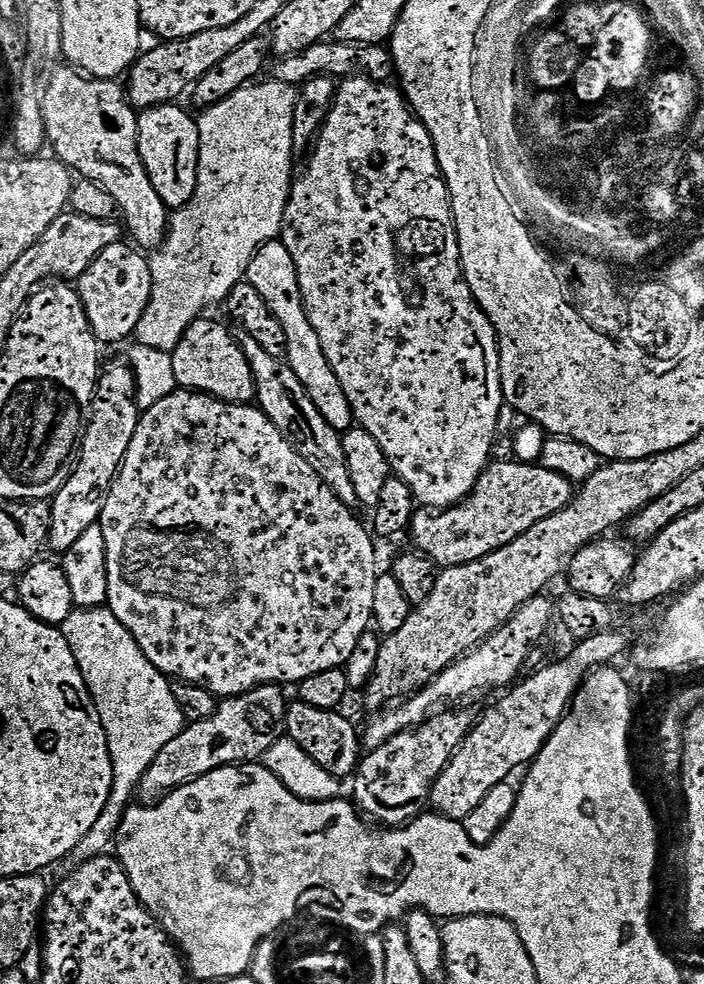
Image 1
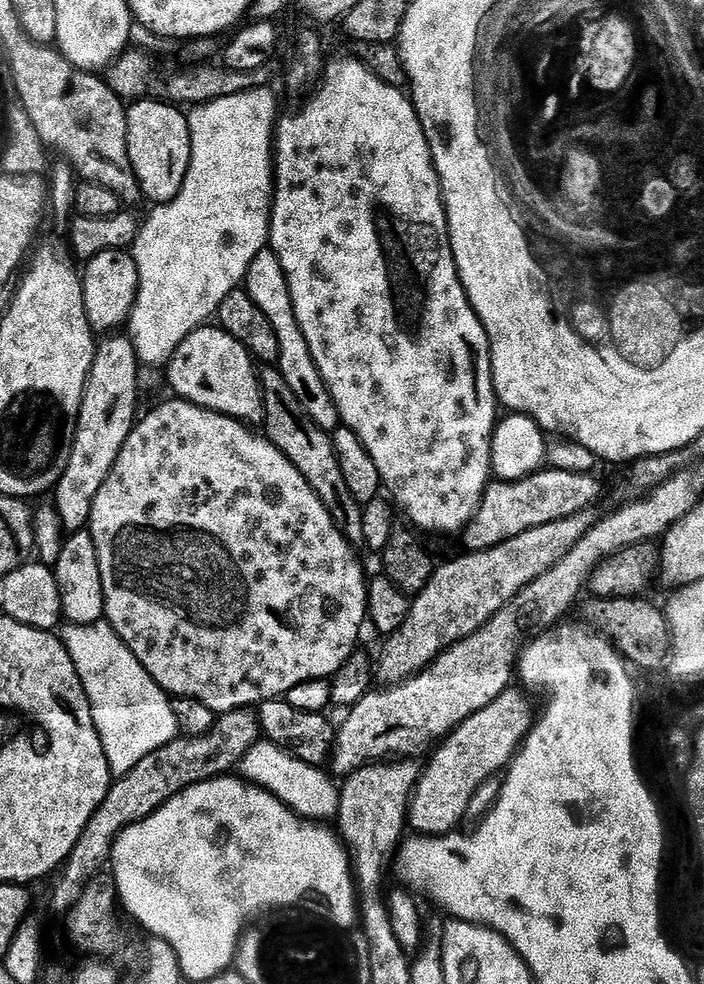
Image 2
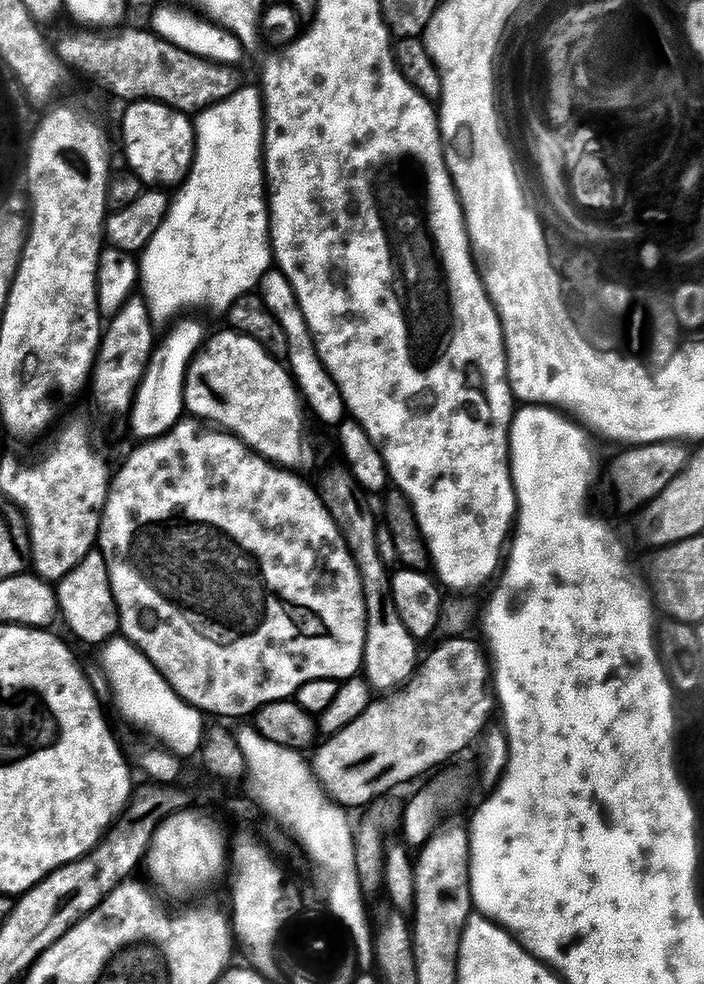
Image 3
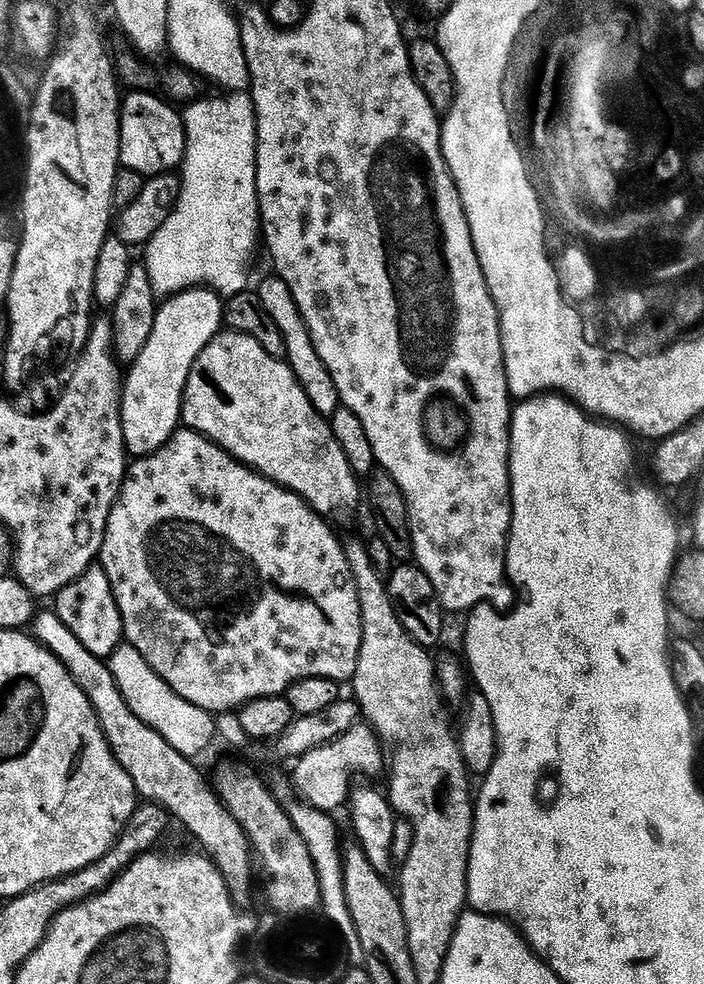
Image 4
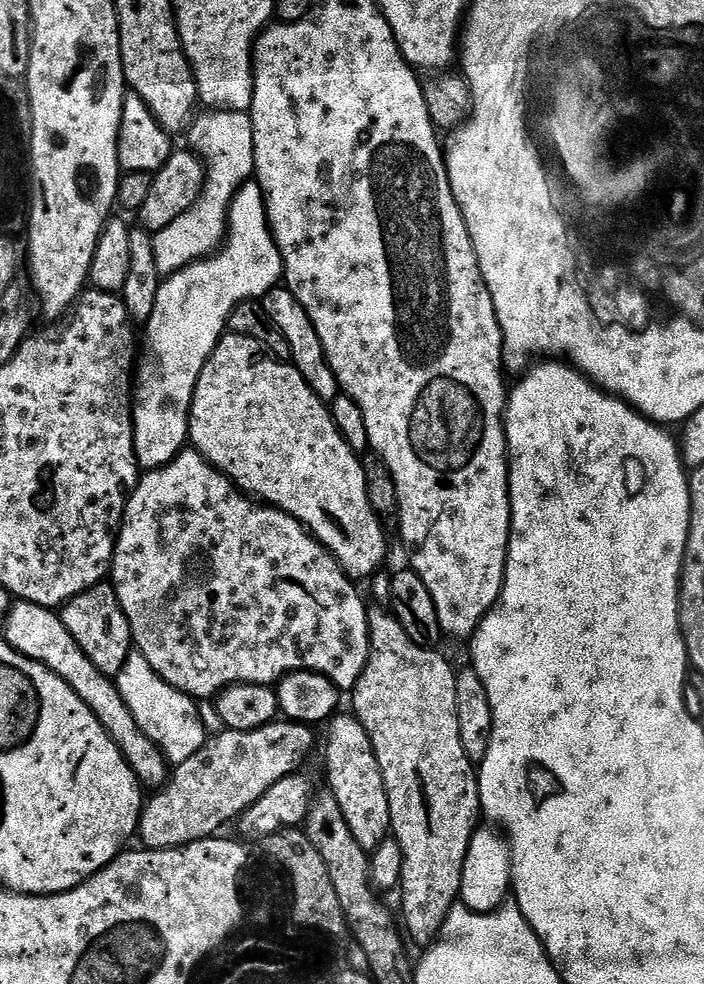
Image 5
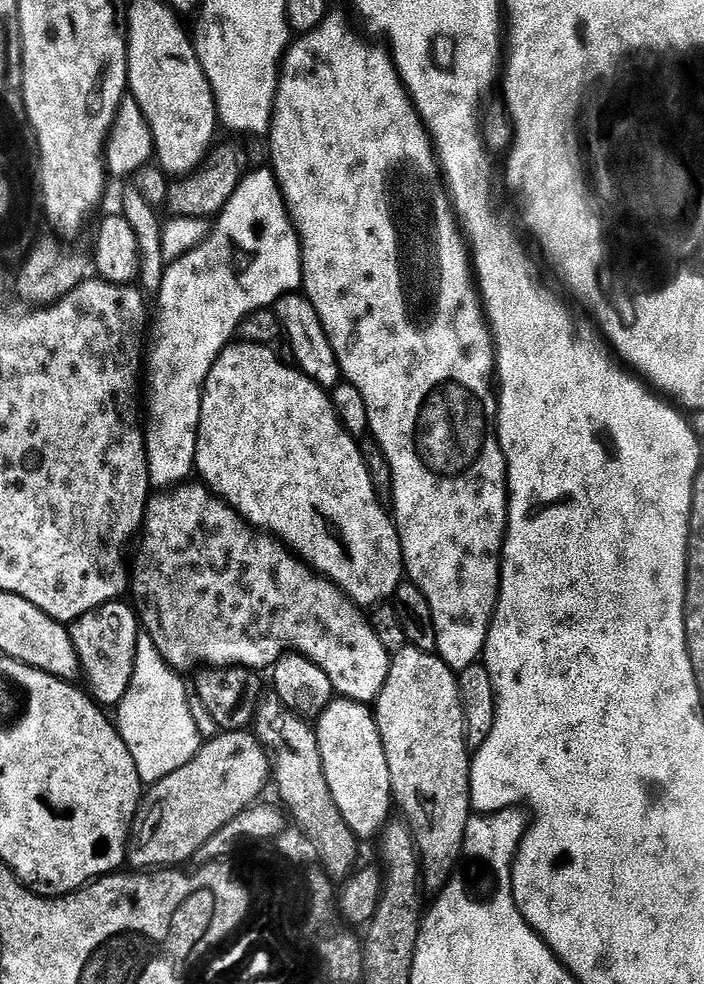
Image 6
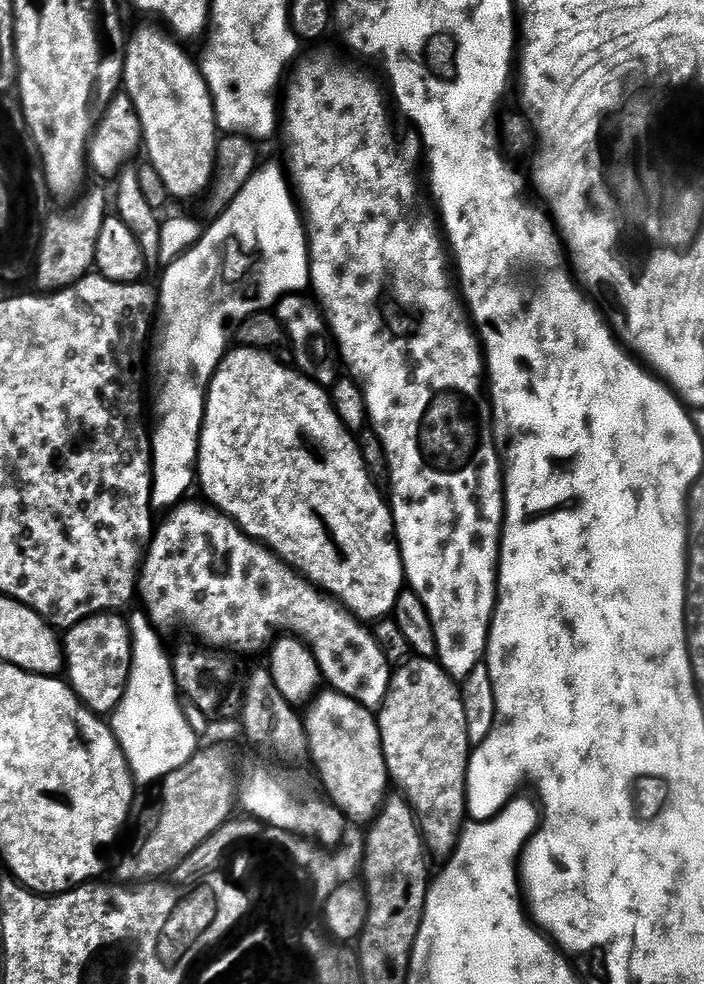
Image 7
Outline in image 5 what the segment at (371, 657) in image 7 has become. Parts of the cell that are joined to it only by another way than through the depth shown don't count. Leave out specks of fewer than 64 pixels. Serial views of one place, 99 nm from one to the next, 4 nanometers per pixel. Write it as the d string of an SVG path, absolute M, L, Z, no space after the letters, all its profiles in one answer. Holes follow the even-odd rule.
M185 450L180 452L172 461L161 468L153 468L145 471L140 479L136 481L136 488L131 496L128 497L128 505L124 511L124 520L120 523L120 532L116 536L116 549L112 555L112 566L110 569L110 583L118 594L118 602L122 606L122 610L126 614L126 618L130 622L130 630L132 631L132 642L135 651L140 652L146 658L146 662L150 662L150 666L162 677L170 686L174 686L179 692L184 692L187 696L191 696L193 700L199 702L201 700L212 700L219 696L223 688L229 688L232 684L271 684L289 676L291 672L320 672L324 676L328 676L336 683L336 687L341 690L351 690L355 688L358 678L362 674L362 670L368 661L368 651L370 650L370 638L368 637L368 610L369 605L364 604L364 600L360 597L360 592L355 588L353 577L345 572L342 565L334 559L331 552L327 552L325 548L317 542L312 533L299 524L290 514L286 514L281 508L273 508L270 504L257 502L253 497L243 493L233 484L229 476L222 475L221 472L210 463L201 452L195 450Z

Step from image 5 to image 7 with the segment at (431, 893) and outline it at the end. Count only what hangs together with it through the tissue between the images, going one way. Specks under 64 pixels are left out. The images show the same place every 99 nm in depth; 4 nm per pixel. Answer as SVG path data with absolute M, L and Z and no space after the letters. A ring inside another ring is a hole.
M409 658L392 673L392 685L379 713L380 737L388 774L393 785L412 805L433 857L447 858L456 849L468 816L468 758L470 745L466 734L466 710L462 710L461 685L432 658Z

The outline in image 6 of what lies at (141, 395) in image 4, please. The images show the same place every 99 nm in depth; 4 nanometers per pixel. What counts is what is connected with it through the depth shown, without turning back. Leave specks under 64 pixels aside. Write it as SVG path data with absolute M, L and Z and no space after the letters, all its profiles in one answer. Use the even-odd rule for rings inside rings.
M267 167L256 168L241 179L233 196L215 217L207 238L164 269L164 281L158 297L160 309L154 312L150 347L146 352L144 441L148 451L148 479L157 489L174 486L191 477L188 475L193 475L204 383L220 352L237 335L241 322L251 312L272 308L280 297L297 291L301 284L300 240L288 215L288 205L284 202L280 185L276 183L276 175Z

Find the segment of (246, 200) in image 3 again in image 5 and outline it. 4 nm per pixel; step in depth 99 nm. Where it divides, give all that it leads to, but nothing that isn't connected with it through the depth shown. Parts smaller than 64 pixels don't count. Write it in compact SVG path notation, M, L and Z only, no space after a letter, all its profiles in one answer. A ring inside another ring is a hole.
M201 111L191 121L187 136L187 147L204 163L205 186L190 209L175 218L170 226L153 235L154 262L158 262L158 270L164 278L179 272L188 264L195 264L197 260L211 256L219 249L228 235L228 211L232 199L244 184L253 179L256 170L254 126L248 112Z

